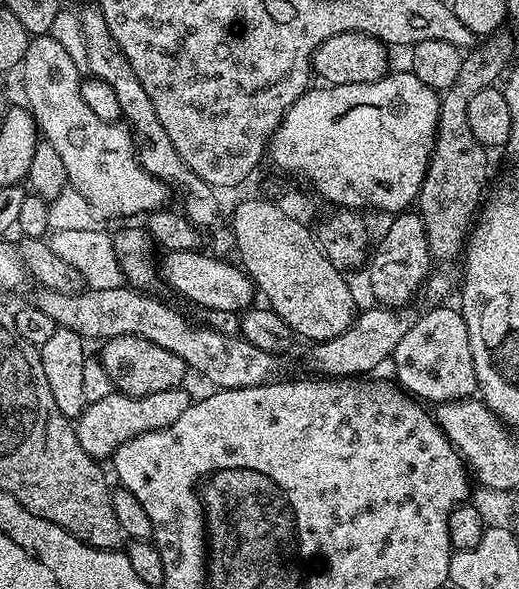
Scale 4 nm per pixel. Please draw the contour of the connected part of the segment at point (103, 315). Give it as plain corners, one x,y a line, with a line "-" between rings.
123,284
106,290
82,288
79,293
60,293
54,289
41,289
35,297
39,311
51,315
58,327
75,331
80,337
92,339
101,337
138,337
147,339
163,351
179,355
190,370
206,377
217,389
242,389
266,384
278,376
278,354
268,353
255,343
247,343
240,335
232,337
205,325
188,321
177,309
165,301
152,297
149,291

